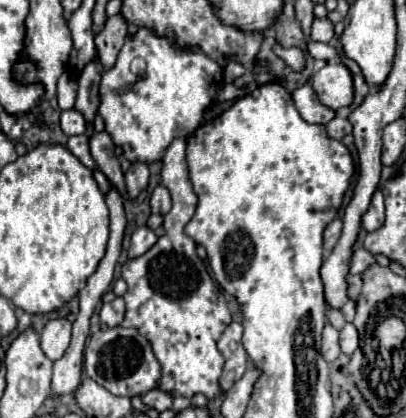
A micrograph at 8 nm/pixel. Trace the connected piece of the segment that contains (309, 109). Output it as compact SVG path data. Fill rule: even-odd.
M305 83L303 87L295 89L293 91L293 101L295 101L295 107L299 111L299 115L307 121L307 123L315 123L315 125L327 125L333 117L335 117L335 111L331 111L329 107L321 105L317 101L317 95L315 91L311 89L311 83Z

